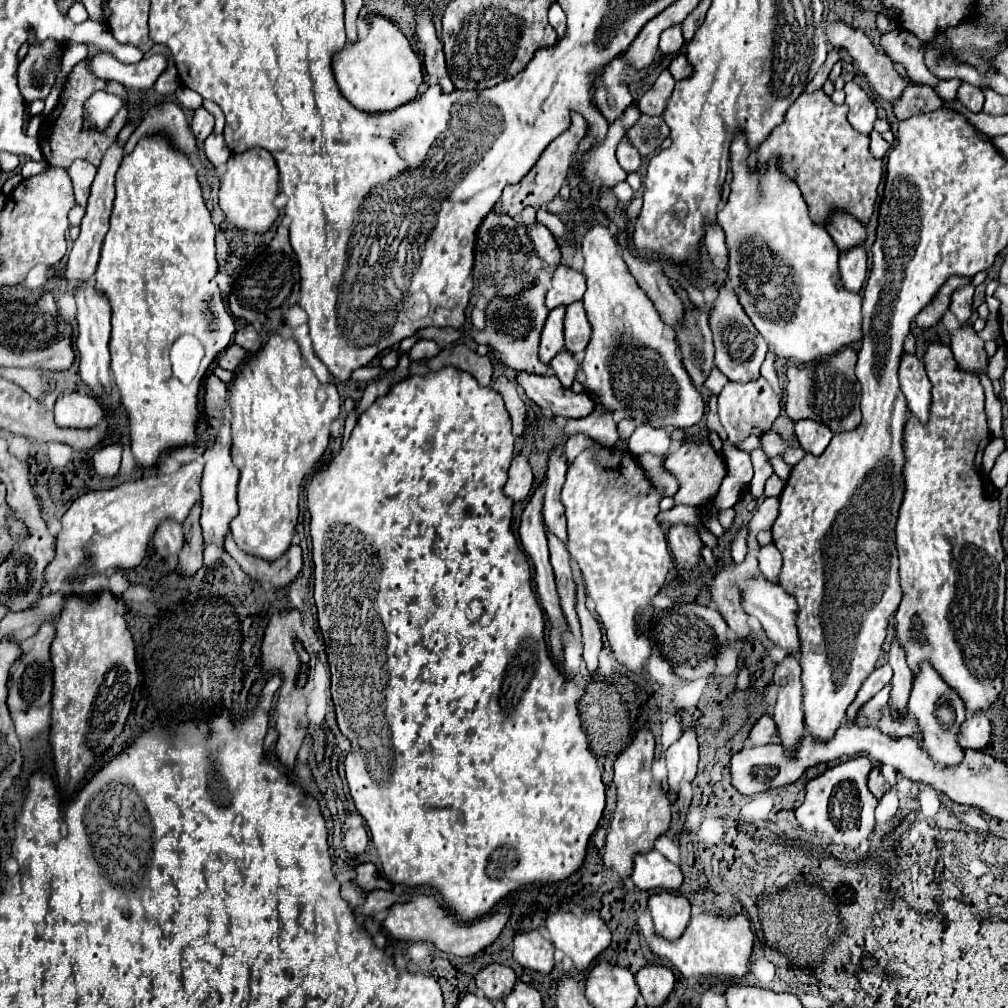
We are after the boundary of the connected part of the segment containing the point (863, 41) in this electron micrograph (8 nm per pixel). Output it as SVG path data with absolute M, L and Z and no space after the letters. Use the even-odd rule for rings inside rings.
M830 22L830 24L826 26L826 34L828 34L830 46L834 46L834 48L846 48L846 50L850 52L850 56L852 56L854 64L858 66L858 70L868 78L870 86L872 86L886 102L896 104L896 102L900 100L902 92L910 86L910 80L908 80L908 78L902 78L902 76L898 74L898 70L894 68L892 58L890 58L888 54L884 54L882 50L878 50L878 48L868 40L868 36L866 36L862 30L850 28L850 26L846 26L844 22Z

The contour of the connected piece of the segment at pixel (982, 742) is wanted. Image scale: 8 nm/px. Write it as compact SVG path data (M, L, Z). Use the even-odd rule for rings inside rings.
M974 714L966 718L962 738L958 738L964 748L986 750L992 746L992 724L984 714Z

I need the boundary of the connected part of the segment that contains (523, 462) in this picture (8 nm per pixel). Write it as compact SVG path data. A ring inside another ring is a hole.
M520 454L512 460L508 482L504 484L504 494L510 496L514 502L524 502L530 496L530 490L534 486L534 474L528 464L528 460Z

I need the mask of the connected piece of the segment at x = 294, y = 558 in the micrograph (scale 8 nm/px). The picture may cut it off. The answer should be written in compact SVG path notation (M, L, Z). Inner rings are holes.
M230 534L226 538L224 548L242 566L242 570L250 578L254 578L258 582L278 580L278 588L288 586L298 576L298 572L302 570L302 552L300 552L300 546L290 546L286 550L286 554L282 554L282 558L278 558L274 562L262 562L260 558L250 558L248 554L242 554L234 546L234 540L230 538Z

